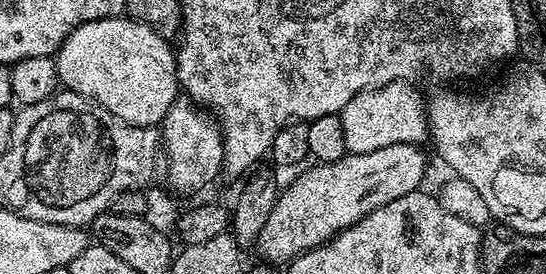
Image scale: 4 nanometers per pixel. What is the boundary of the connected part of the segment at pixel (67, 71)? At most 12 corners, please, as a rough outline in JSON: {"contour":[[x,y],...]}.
{"contour":[[127,16],[74,28],[60,86],[159,127],[181,93],[169,39]]}

